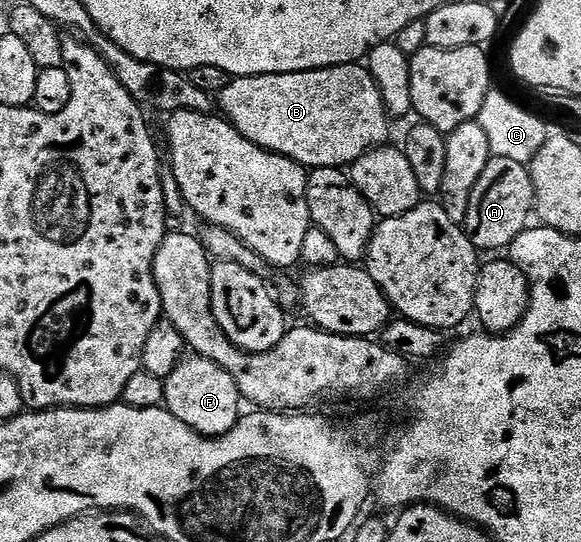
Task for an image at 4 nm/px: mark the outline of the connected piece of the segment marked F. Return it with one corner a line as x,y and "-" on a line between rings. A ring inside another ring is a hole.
186,355
169,376
164,377
165,399
163,407
183,426
191,426
201,436
222,436
227,434
237,424
242,415
243,401
241,392
235,386
231,374
215,366
215,362
207,362
202,356

